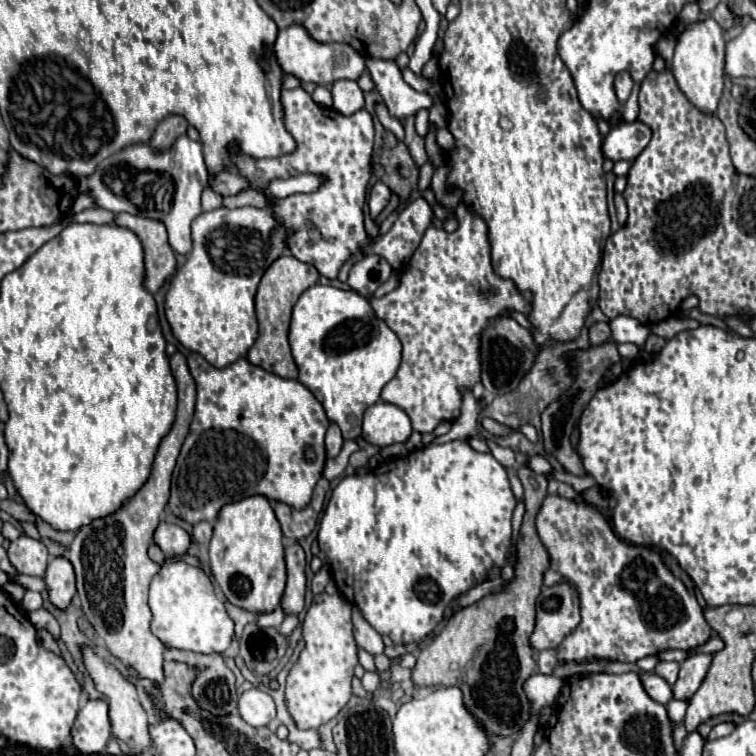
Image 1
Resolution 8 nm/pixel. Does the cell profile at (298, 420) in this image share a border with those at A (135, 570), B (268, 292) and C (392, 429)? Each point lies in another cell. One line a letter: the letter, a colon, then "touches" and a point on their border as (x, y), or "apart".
A: touches (188, 430)
B: touches (269, 370)
C: apart

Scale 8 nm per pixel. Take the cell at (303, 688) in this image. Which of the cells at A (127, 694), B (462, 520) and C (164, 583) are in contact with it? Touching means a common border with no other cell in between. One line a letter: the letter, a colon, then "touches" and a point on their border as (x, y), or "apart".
A: apart
B: touches (346, 598)
C: apart

